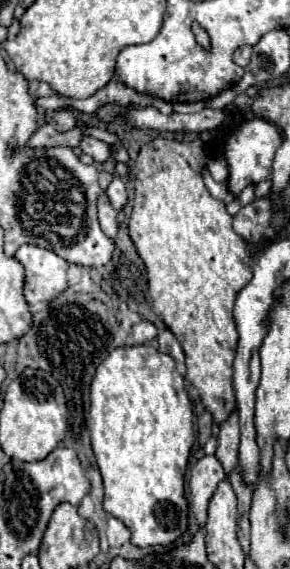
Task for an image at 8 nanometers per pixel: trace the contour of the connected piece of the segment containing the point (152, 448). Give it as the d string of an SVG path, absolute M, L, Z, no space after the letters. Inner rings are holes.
M151 344L123 346L123 348L113 350L113 354L109 354L109 358L105 358L105 362L101 362L101 366L97 366L97 374L95 374L90 388L90 410L87 427L90 431L93 452L95 452L95 458L97 458L97 466L101 470L103 484L105 484L103 508L111 516L119 518L129 528L131 542L139 548L169 546L171 542L177 542L189 528L189 504L187 504L187 498L185 498L185 472L187 472L187 460L189 460L189 454L191 454L191 446L195 442L195 432L193 432L193 406L191 406L189 396L187 396L183 376L177 372L173 358L169 358L167 354L161 354Z

